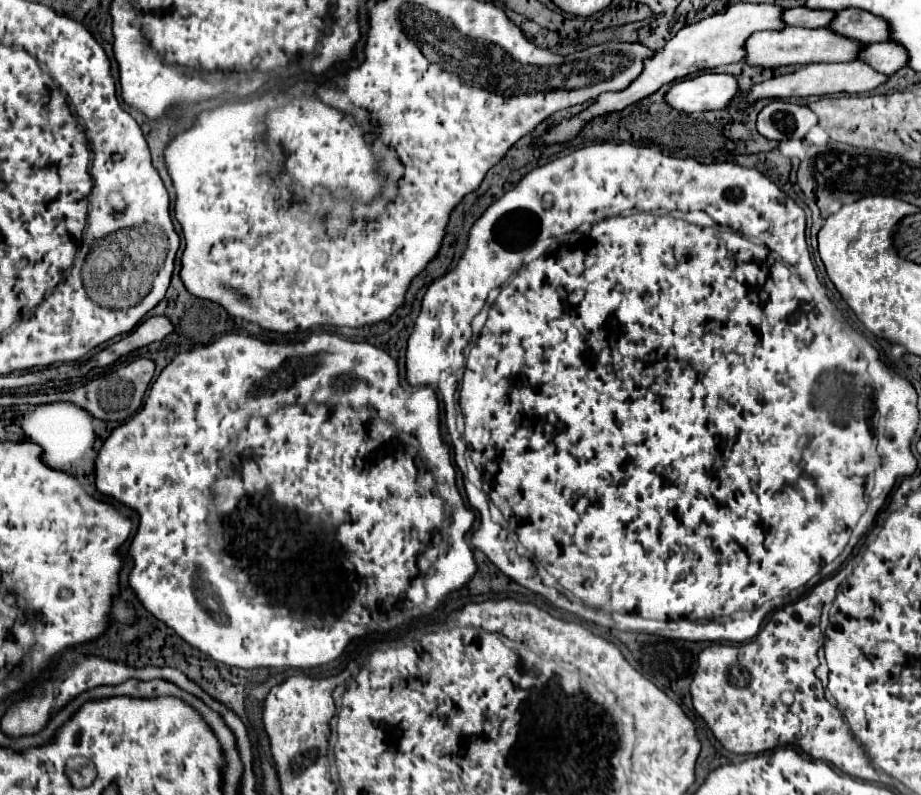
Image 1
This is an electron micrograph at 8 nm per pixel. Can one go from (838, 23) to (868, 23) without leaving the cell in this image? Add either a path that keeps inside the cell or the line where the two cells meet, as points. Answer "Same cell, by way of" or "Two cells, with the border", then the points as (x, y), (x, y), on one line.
Same cell, by way of (840, 27)

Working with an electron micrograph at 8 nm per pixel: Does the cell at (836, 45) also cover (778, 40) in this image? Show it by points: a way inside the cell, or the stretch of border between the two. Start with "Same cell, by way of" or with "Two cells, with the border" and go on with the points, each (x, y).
Same cell, by way of (807, 41)

